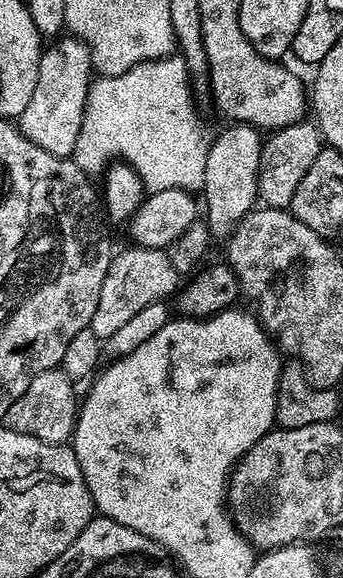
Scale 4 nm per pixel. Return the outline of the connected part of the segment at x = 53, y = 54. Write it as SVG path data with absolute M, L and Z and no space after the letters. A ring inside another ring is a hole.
M59 37L55 43L44 50L39 68L37 69L37 86L33 89L33 98L29 105L25 105L25 113L17 116L17 125L33 145L41 145L45 153L53 153L53 157L62 159L74 156L77 137L81 133L81 125L87 113L87 94L93 82L93 68L91 65L91 48L74 37Z

